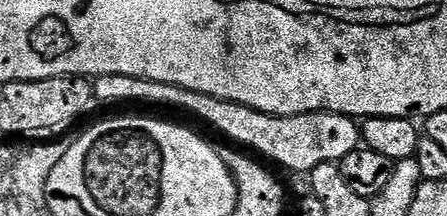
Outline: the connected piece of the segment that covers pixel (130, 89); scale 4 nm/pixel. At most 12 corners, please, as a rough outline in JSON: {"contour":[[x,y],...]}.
{"contour":[[98,76],[100,104],[192,111],[224,140],[309,173],[361,146],[332,111],[266,115],[184,87]]}

